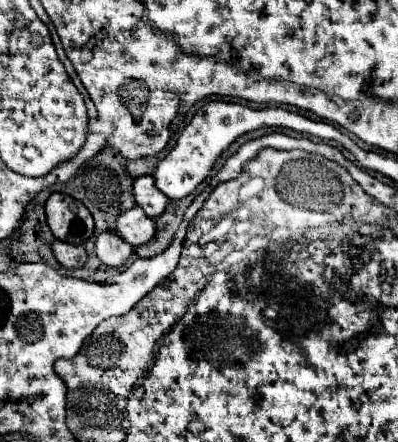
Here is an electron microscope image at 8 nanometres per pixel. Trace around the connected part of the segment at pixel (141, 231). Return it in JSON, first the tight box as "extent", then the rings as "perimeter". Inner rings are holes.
{"extent":[116,205,156,245],"perimeter":[[[136,205],[130,211],[124,211],[116,219],[116,231],[120,233],[122,239],[126,239],[132,245],[144,245],[154,237],[156,223],[154,219],[146,217],[146,213]]]}

